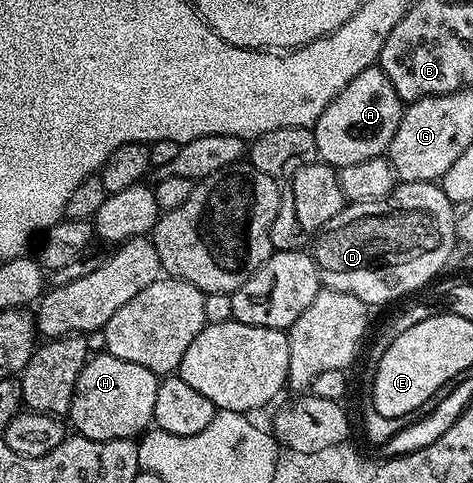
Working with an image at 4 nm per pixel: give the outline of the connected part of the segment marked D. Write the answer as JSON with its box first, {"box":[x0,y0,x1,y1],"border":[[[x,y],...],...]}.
{"box":[312,182,456,306],"border":[[[434,182],[399,183],[384,198],[372,202],[347,203],[326,223],[312,244],[322,288],[356,294],[367,306],[390,304],[422,288],[446,263],[456,245],[456,208]]]}

